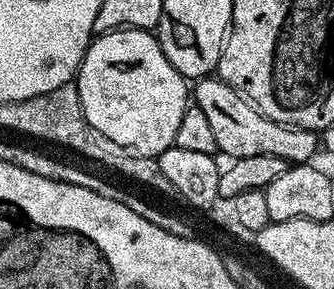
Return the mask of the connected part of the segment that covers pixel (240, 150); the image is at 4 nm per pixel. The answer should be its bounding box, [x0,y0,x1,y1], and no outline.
[194,79,318,165]

